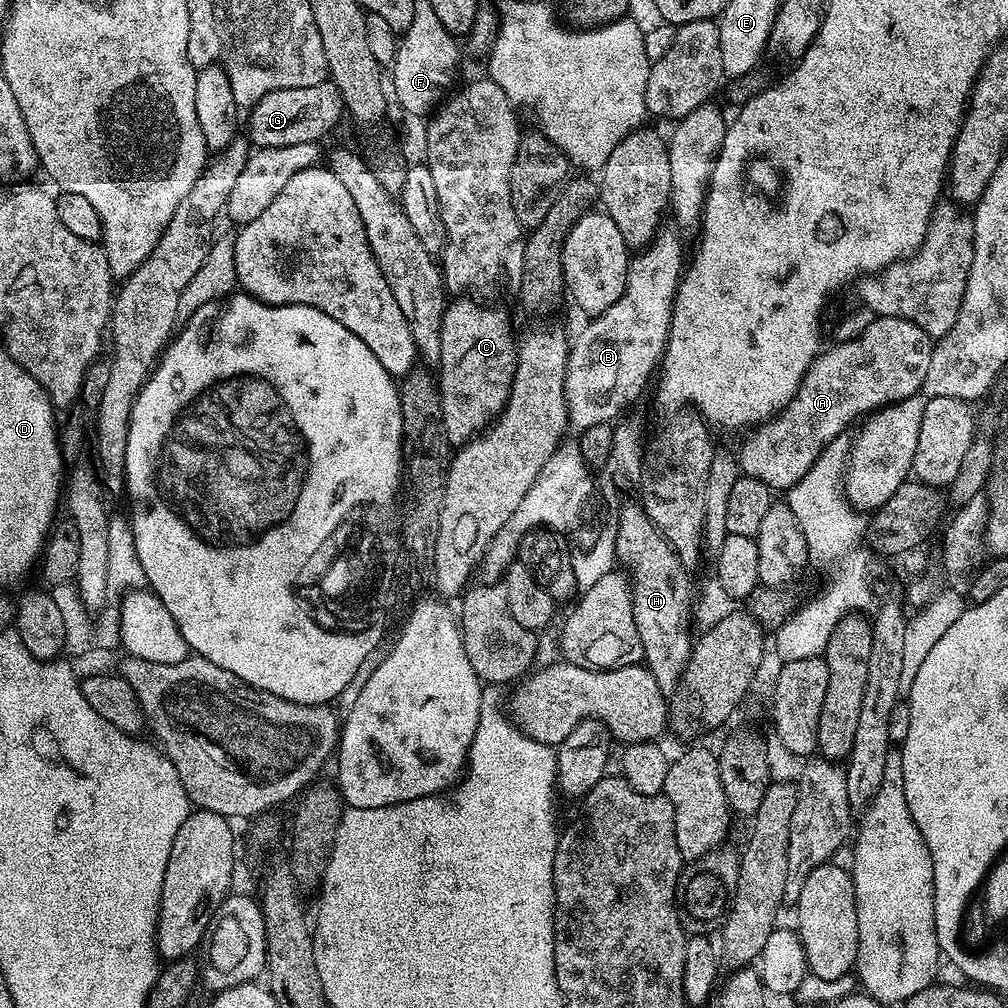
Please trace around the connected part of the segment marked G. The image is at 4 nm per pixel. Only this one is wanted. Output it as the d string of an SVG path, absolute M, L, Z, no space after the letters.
M331 79L314 86L298 86L267 92L257 104L252 105L248 116L247 139L256 148L294 146L298 142L311 144L323 141L323 136L345 115L344 99Z

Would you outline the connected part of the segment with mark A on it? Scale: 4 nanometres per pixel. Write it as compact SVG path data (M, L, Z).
M876 316L856 339L836 342L833 348L825 347L802 378L798 394L780 411L780 415L773 416L745 435L749 436L745 438L741 450L738 450L741 473L758 478L776 492L786 492L793 488L810 470L826 445L845 435L844 430L848 424L854 423L859 416L867 417L888 405L910 398L920 390L926 370L929 369L933 343L933 337L928 336L926 330L906 320Z

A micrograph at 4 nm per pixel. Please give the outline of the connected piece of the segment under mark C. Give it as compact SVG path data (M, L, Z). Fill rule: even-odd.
M456 298L447 305L441 324L441 360L438 383L442 402L442 422L446 426L448 442L463 446L484 431L506 406L516 373L517 337L512 337L512 320L500 308L487 308L476 298Z

